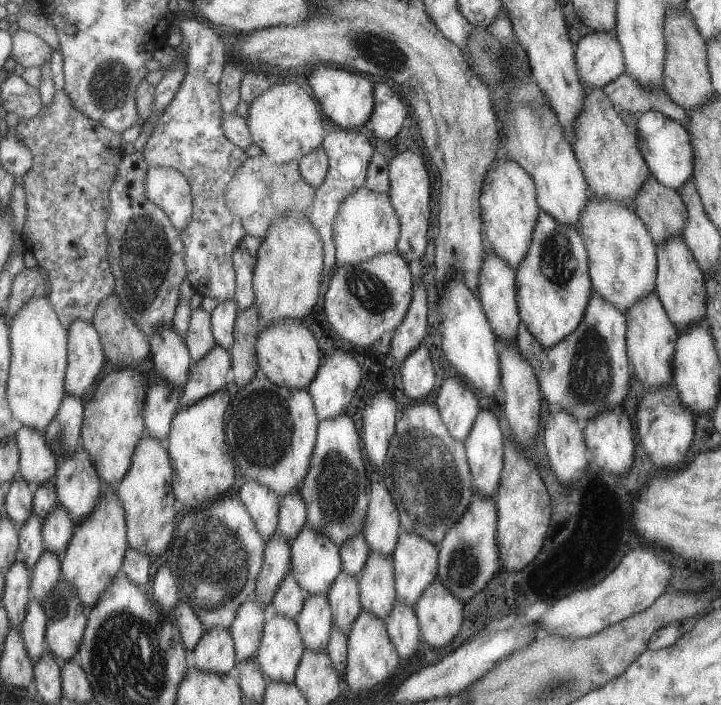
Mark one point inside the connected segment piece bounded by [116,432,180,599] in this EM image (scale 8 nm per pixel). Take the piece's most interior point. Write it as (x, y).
(146, 492)

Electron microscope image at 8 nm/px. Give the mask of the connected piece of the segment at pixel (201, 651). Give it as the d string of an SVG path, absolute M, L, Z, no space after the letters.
M229 628L204 630L194 652L195 666L203 671L229 673L237 664L235 642Z

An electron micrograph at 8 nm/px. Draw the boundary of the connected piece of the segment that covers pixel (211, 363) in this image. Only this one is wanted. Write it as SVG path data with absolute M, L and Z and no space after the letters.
M215 342L213 349L208 351L203 356L203 359L198 359L190 365L189 377L183 384L183 389L181 390L179 398L180 406L185 407L217 390L224 389L227 385L226 373L230 370L231 364L231 354L229 353L229 350Z

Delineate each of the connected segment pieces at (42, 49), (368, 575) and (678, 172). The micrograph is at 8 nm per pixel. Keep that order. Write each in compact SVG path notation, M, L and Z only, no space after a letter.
M18 29L13 35L13 49L11 57L24 68L39 67L50 59L54 52L51 46L44 42L37 34Z
M370 548L359 574L359 593L363 608L385 620L397 597L392 555Z
M649 110L637 115L639 149L654 175L665 187L679 188L693 178L694 151L691 146L690 133L677 120L664 116L661 112Z

